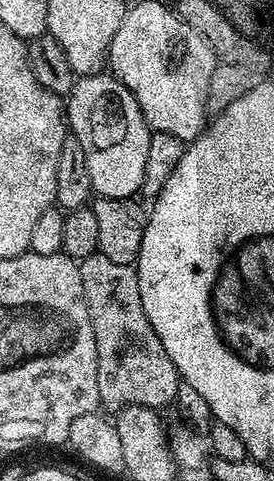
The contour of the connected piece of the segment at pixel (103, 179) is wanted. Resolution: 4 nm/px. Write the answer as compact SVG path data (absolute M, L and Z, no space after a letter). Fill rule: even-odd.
M113 74L83 76L75 79L74 89L72 89L69 96L65 97L64 111L69 131L80 142L80 146L84 146L84 158L88 158L88 175L92 178L92 186L94 187L95 193L97 193L99 197L107 196L108 198L120 198L121 200L131 199L131 197L141 189L142 183L144 182L144 162L148 162L148 142L150 141L150 133L152 131L150 125L146 123L144 114L140 110L140 106L136 102L133 94L131 94Z

